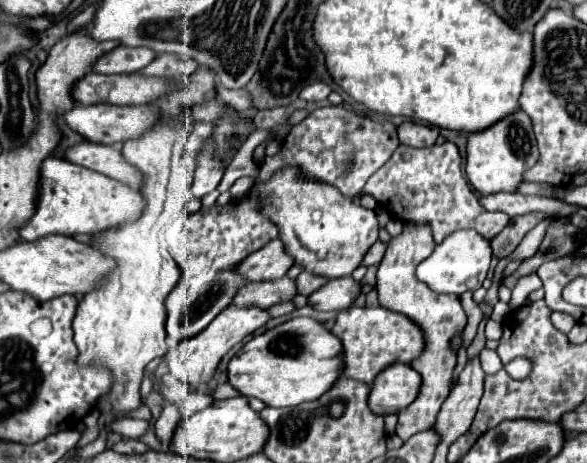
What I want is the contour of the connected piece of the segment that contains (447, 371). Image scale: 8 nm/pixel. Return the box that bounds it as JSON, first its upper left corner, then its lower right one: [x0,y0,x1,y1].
[376,224,466,442]

